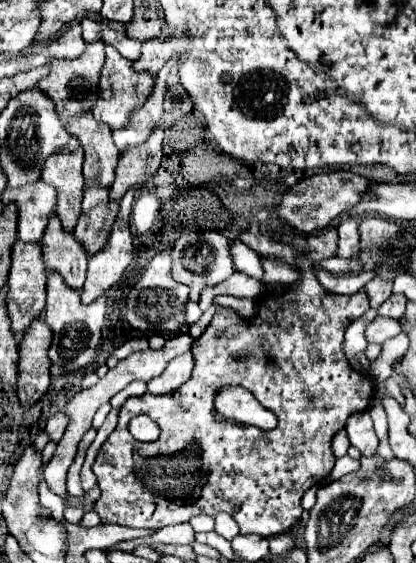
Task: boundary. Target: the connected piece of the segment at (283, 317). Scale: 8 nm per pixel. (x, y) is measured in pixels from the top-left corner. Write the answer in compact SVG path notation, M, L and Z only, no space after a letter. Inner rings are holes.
M325 228L321 232L299 236L273 234L273 238L301 250L301 258L293 264L293 268L301 274L299 280L281 294L263 298L255 318L241 318L237 312L221 308L213 316L207 330L193 342L193 378L189 378L179 390L163 396L145 392L143 396L127 398L119 410L117 428L101 446L101 452L93 464L93 472L97 474L101 488L101 498L95 504L95 512L101 516L101 522L159 530L163 526L189 522L201 512L207 516L227 512L237 520L241 534L259 534L269 538L289 532L301 520L303 494L333 470L335 456L331 450L331 438L345 426L351 414L367 410L375 396L375 380L353 370L343 352L345 328L369 310L369 298L365 290L351 296L331 294L317 282L313 268L337 254L337 228ZM225 386L243 386L251 390L251 394L265 408L277 414L279 424L273 430L259 430L221 418L213 400L217 390ZM139 414L147 414L159 424L161 436L157 442L141 444L129 434L127 424ZM137 454L147 460L151 458L151 482L139 480L137 468L133 468Z

